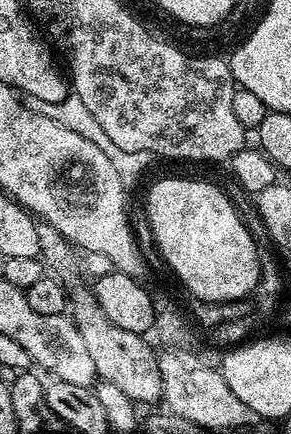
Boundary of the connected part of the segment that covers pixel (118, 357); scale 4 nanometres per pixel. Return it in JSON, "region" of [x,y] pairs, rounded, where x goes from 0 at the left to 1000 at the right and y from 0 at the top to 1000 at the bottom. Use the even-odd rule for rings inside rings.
{"region":[[[313,657],[244,661],[234,668],[234,714],[244,742],[268,756],[268,774],[282,774],[282,793],[296,793],[296,811],[309,811],[309,829],[323,829],[333,873],[419,894],[419,903],[433,903],[433,912],[447,912],[447,922],[471,931],[546,929],[560,919],[550,829],[498,772],[433,765],[433,756],[378,747],[351,710],[337,710],[330,673]]]}

